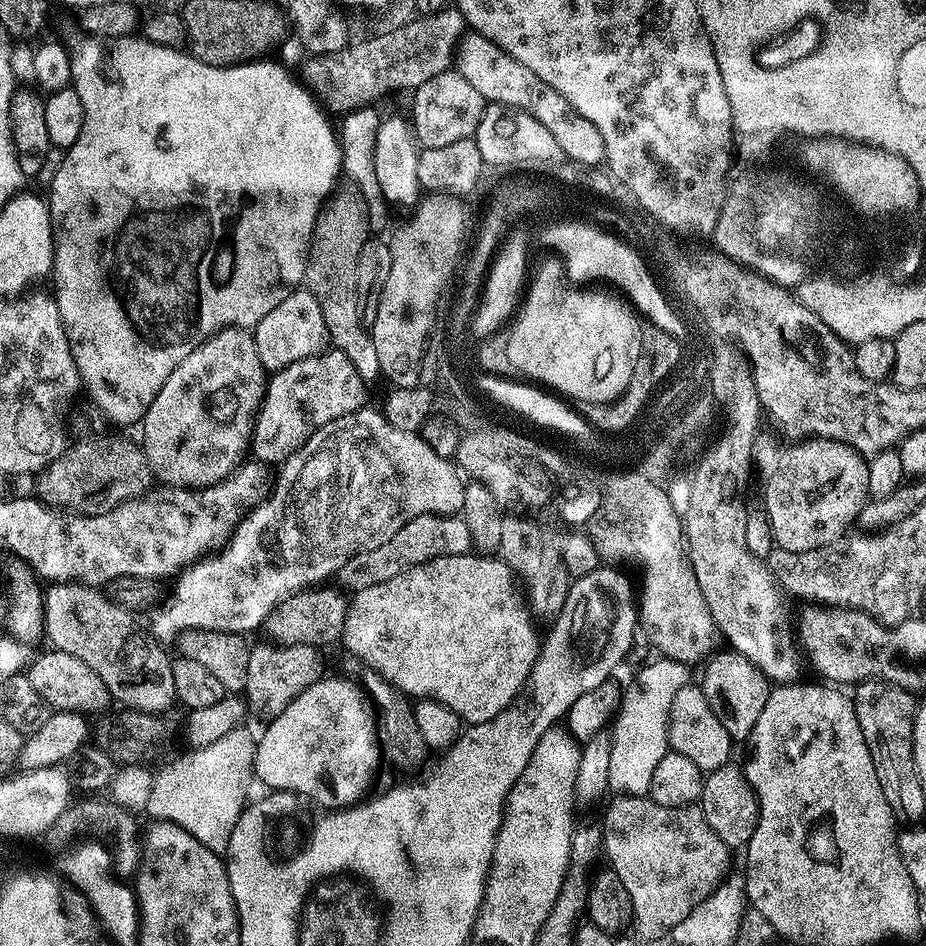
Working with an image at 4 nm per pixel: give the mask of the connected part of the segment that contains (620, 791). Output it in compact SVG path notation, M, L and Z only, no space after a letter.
M655 658L649 664L644 664L636 672L636 677L629 682L628 688L623 689L620 707L614 717L612 724L612 744L610 754L610 782L608 783L609 791L615 795L626 796L645 796L650 786L651 775L662 760L668 746L668 720L670 706L674 702L674 694L682 690L682 686L690 683L689 665L678 662L677 660L665 660Z

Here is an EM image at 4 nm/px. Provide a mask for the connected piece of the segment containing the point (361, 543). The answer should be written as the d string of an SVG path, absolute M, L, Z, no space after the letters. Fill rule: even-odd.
M371 406L322 426L284 461L279 472L272 497L241 519L227 547L179 573L175 581L176 601L172 604L172 620L177 629L206 628L249 634L259 629L269 614L294 592L327 581L324 579L333 577L355 552L364 552L394 538L406 522L419 516L459 513L466 487L457 465L449 457L434 454L419 432L390 426L383 411L375 412Z

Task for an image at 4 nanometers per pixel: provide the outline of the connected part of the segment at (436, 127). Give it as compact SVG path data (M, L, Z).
M455 70L437 74L428 82L422 82L414 89L412 97L410 127L420 148L450 146L450 142L472 139L486 107L482 94L478 94L478 90L474 90L474 86L470 86L470 82L466 82L466 78Z

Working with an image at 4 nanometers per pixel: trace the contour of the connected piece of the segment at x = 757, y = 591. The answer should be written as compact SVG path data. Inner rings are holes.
M742 484L742 489L734 488L734 492L720 502L720 506L702 506L700 498L696 498L693 488L687 489L686 506L682 508L684 521L684 543L688 546L688 560L692 563L694 578L698 578L698 586L702 590L702 598L706 598L706 606L714 618L719 633L729 640L731 647L741 652L758 670L762 670L769 681L777 685L786 684L797 679L796 656L792 652L784 652L788 648L788 610L784 606L785 593L776 583L767 563L755 556L746 544L746 518L748 508L744 499L750 484Z

